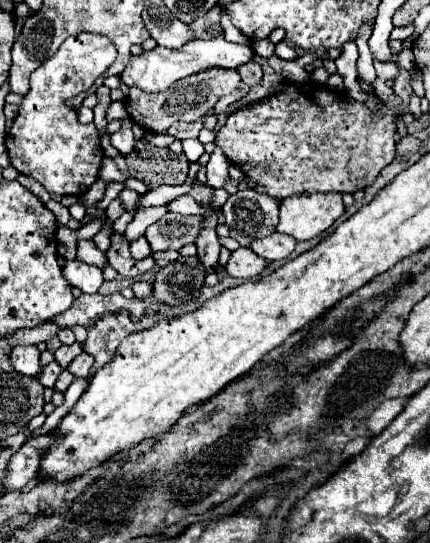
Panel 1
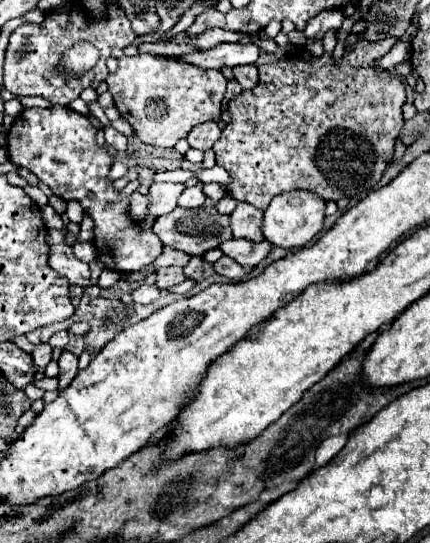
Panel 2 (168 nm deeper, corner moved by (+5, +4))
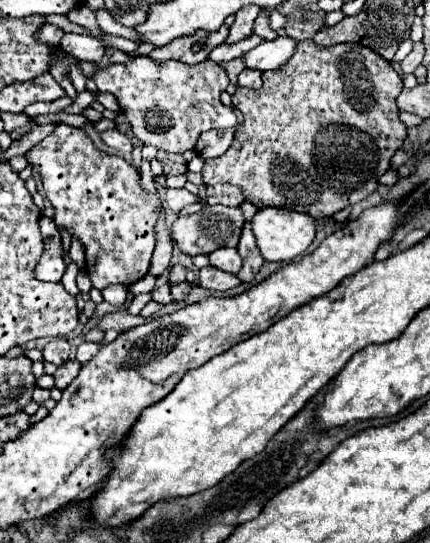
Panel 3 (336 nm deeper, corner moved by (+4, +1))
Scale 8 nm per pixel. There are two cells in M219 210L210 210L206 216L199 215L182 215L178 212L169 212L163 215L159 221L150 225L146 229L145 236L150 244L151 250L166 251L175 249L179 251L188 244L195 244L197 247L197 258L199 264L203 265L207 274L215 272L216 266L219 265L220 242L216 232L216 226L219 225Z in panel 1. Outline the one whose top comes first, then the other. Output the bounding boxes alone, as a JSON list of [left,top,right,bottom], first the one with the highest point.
[[196,210,220,274],[145,212,203,252]]

